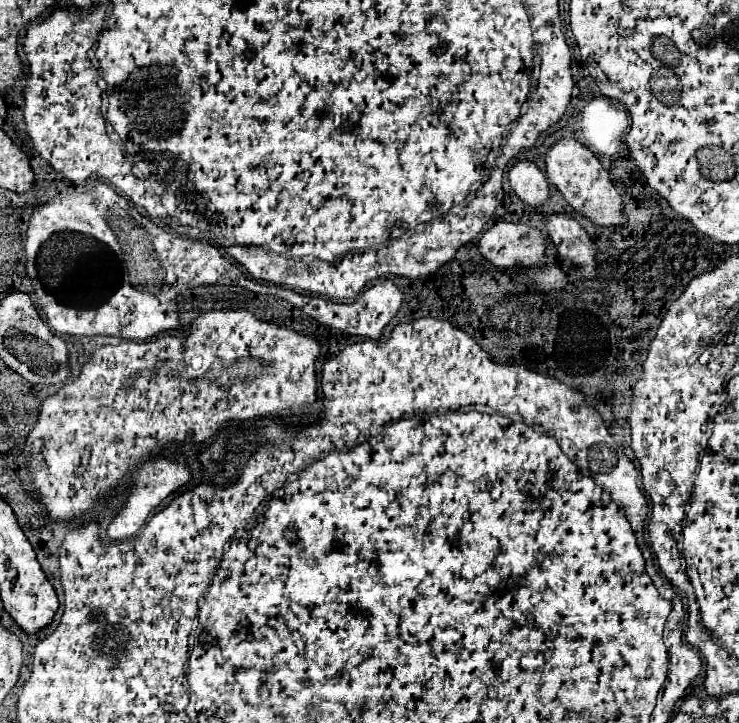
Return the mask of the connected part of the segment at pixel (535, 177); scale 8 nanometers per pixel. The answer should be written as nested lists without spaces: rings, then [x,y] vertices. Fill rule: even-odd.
[[[518,161],[510,167],[508,179],[516,195],[530,207],[544,205],[548,201],[550,189],[542,171],[530,161]]]

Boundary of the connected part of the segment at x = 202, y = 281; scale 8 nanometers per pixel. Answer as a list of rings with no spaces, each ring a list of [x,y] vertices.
[[[96,181],[94,189],[82,195],[68,195],[62,199],[54,199],[42,207],[34,207],[30,217],[28,237],[26,237],[26,257],[28,257],[28,277],[36,289],[36,301],[42,307],[42,313],[48,325],[58,335],[106,335],[106,337],[122,337],[122,339],[138,339],[144,341],[152,335],[162,331],[180,331],[182,323],[178,317],[178,297],[184,291],[190,291],[200,285],[238,285],[252,293],[266,293],[276,295],[288,301],[290,305],[302,309],[308,317],[318,321],[320,325],[338,329],[348,335],[358,335],[366,339],[380,339],[384,327],[394,319],[402,305],[400,289],[390,281],[382,279],[366,293],[362,293],[354,303],[342,305],[314,297],[314,295],[300,295],[296,291],[278,287],[278,285],[264,285],[252,281],[242,267],[228,261],[220,255],[216,247],[208,241],[192,241],[182,239],[176,233],[168,233],[158,227],[148,217],[140,215],[136,209],[130,209],[130,203],[120,197],[110,185]]]

